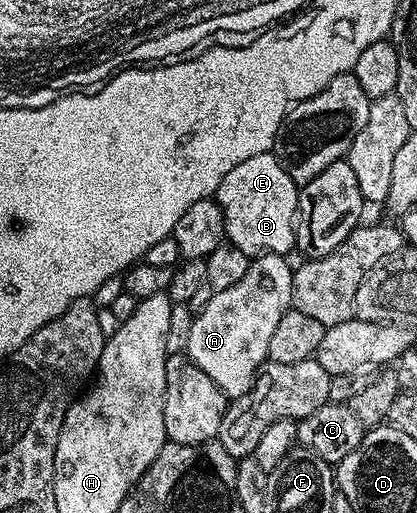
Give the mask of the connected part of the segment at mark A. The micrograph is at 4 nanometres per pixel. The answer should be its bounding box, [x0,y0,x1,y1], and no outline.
[187,254,294,398]

